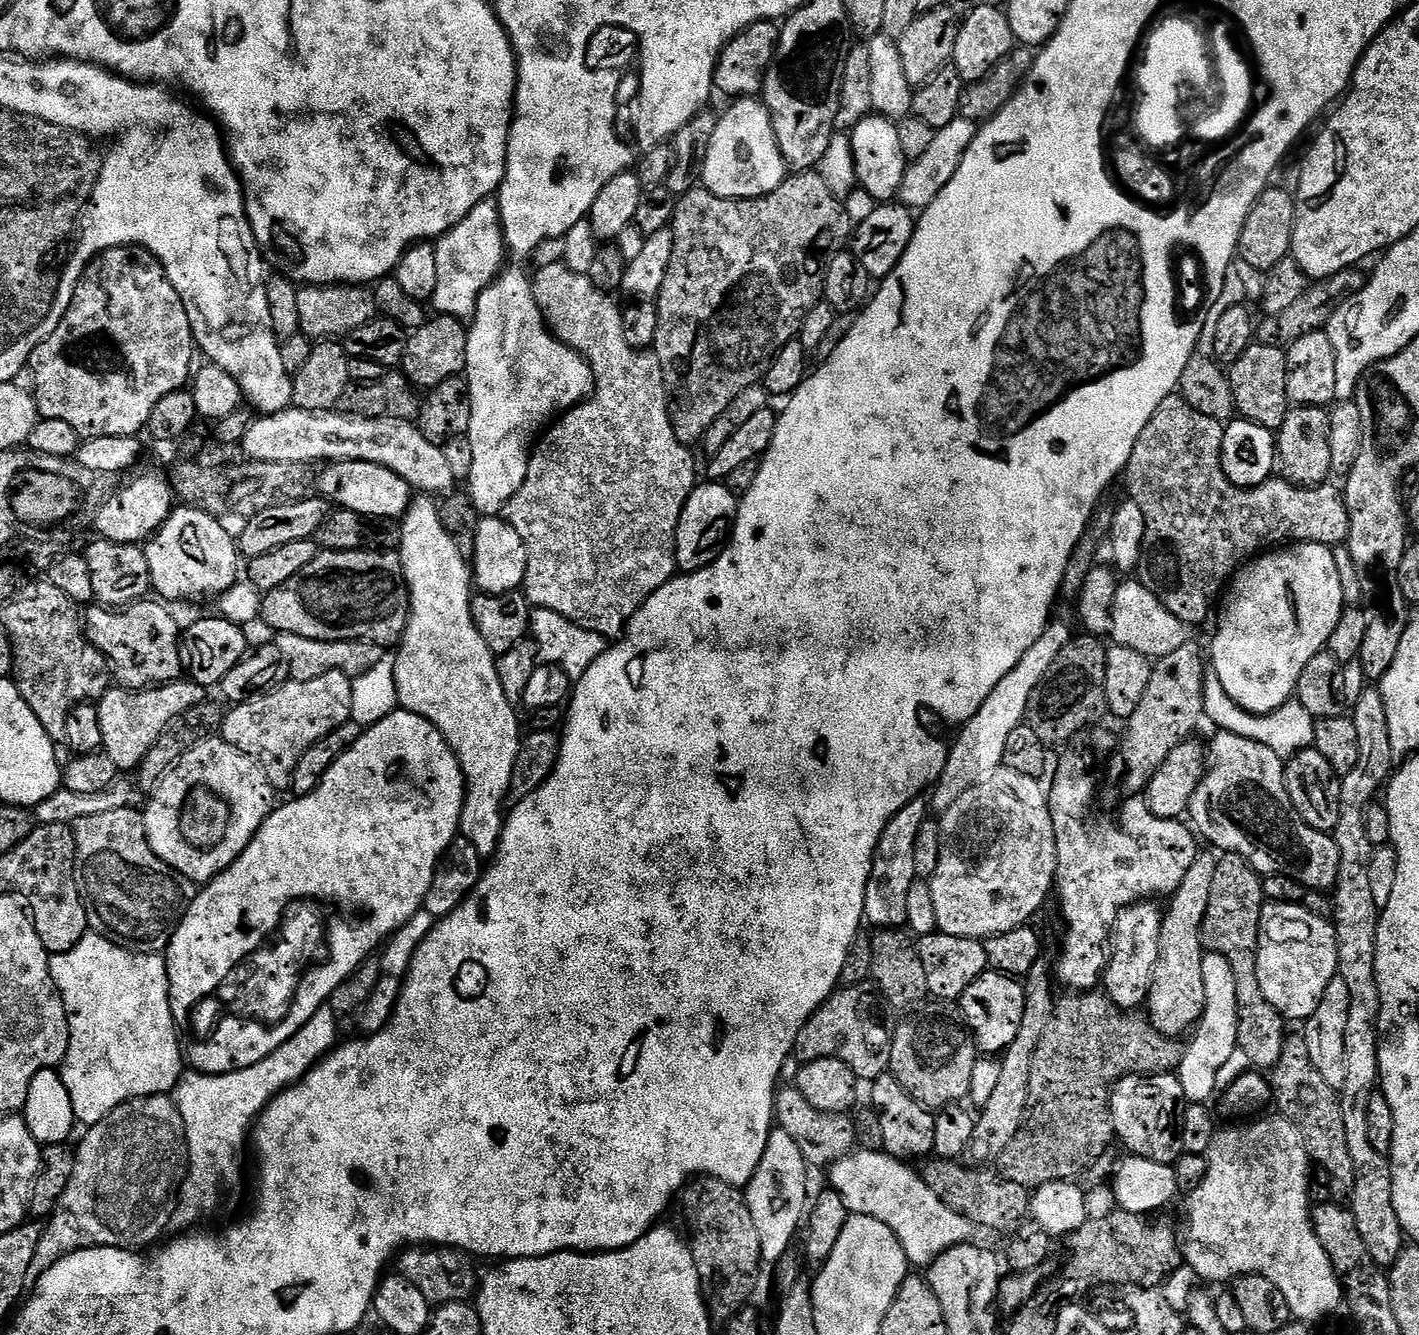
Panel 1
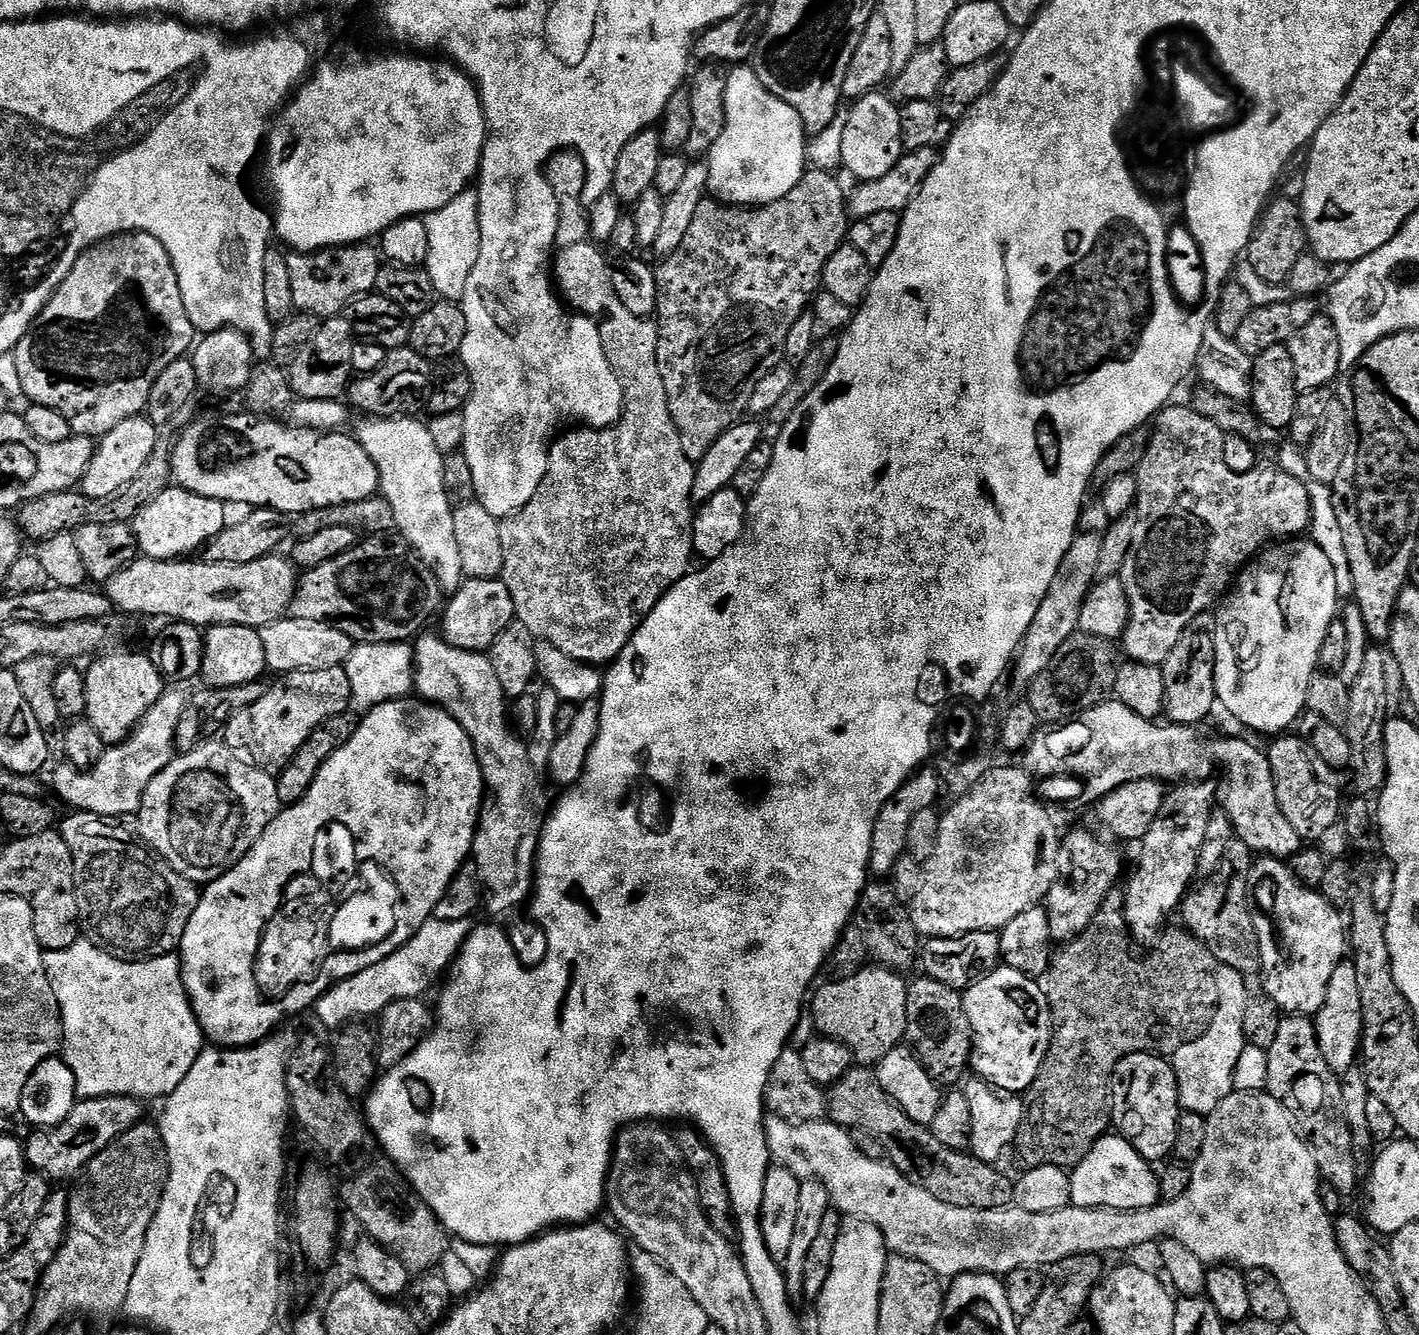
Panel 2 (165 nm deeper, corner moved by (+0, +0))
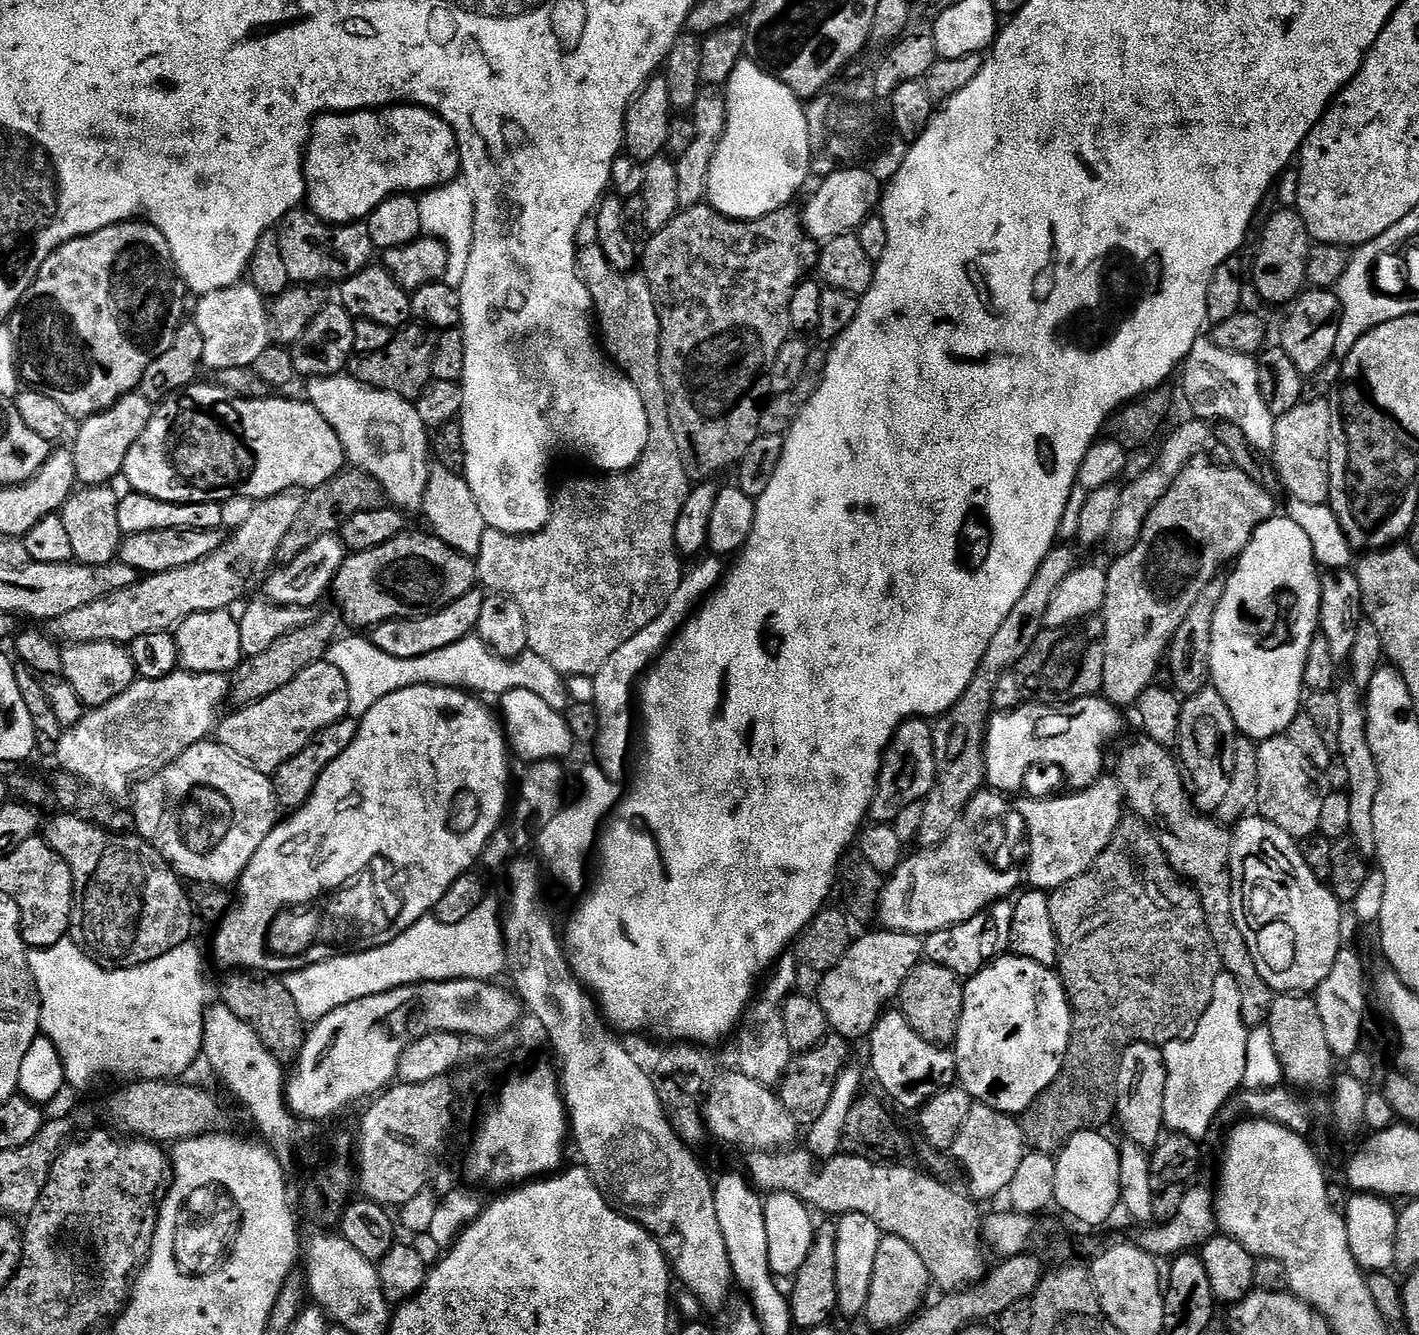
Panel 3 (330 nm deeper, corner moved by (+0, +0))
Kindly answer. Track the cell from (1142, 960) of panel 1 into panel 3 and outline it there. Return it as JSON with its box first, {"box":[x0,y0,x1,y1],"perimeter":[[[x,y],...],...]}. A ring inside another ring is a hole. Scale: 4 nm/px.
{"box":[1178,686,1238,814],"perimeter":[[[1205,686],[1201,692],[1187,697],[1183,706],[1178,759],[1194,793],[1197,809],[1201,813],[1212,814],[1222,798],[1226,798],[1230,777],[1234,775],[1234,742],[1238,737],[1234,714],[1230,714],[1230,706],[1226,706],[1222,694],[1218,694],[1218,690],[1211,686]]]}

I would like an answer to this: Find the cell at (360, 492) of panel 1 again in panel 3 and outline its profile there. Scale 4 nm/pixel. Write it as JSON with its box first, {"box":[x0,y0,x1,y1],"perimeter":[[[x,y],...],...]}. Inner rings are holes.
{"box":[123,382,346,504],"perimeter":[[[193,382],[181,392],[175,392],[173,396],[167,396],[159,404],[152,409],[152,417],[146,426],[146,430],[142,430],[142,434],[138,437],[138,442],[134,442],[134,446],[130,446],[130,454],[126,454],[126,462],[124,463],[123,479],[128,479],[128,488],[133,492],[141,492],[147,496],[158,498],[162,502],[170,502],[171,504],[218,504],[226,500],[233,500],[241,496],[253,502],[257,500],[265,500],[271,496],[277,496],[283,492],[293,490],[311,490],[322,486],[326,482],[330,482],[330,478],[334,478],[340,472],[345,471],[346,457],[344,455],[344,447],[338,438],[338,434],[334,434],[334,430],[330,426],[330,422],[326,422],[326,418],[322,418],[322,414],[318,414],[318,410],[313,404],[300,400],[275,400],[269,398],[266,400],[247,400],[234,392],[227,392],[226,389],[218,387],[215,382],[208,384],[200,384],[201,382]]]}

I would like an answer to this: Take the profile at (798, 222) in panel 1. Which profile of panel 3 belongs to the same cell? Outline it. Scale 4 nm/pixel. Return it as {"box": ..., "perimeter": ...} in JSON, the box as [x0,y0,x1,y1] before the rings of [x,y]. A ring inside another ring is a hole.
{"box":[642,202,818,482],"perimeter":[[[701,202],[692,208],[685,208],[681,210],[679,214],[674,218],[674,222],[670,222],[670,226],[666,226],[666,230],[658,230],[657,232],[651,233],[647,237],[646,243],[642,248],[642,268],[644,264],[644,269],[642,269],[642,275],[644,280],[650,286],[652,291],[652,297],[656,303],[656,309],[658,310],[658,318],[660,319],[660,373],[662,374],[662,382],[664,383],[664,389],[668,395],[668,405],[670,406],[670,426],[674,426],[674,439],[678,441],[678,454],[682,454],[682,466],[686,470],[689,481],[692,482],[708,482],[716,476],[719,472],[724,472],[729,468],[729,470],[735,469],[739,465],[740,460],[746,454],[746,450],[750,450],[750,446],[754,446],[754,438],[761,436],[760,431],[760,414],[762,411],[762,405],[765,403],[766,397],[764,395],[769,395],[770,392],[770,370],[774,366],[774,358],[778,358],[778,350],[782,350],[782,346],[790,338],[790,298],[794,294],[797,284],[801,280],[805,279],[809,275],[808,272],[817,267],[818,264],[818,244],[817,241],[813,240],[811,236],[808,235],[804,230],[804,217],[799,211],[795,212],[795,207],[789,206],[787,208],[779,208],[774,210],[770,214],[766,214],[760,220],[731,220],[728,216],[724,216],[718,210],[714,210],[711,204],[707,202]]]}

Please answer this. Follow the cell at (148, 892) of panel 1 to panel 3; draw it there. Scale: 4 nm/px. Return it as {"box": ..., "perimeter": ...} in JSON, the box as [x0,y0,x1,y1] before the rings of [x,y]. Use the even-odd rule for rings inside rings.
{"box":[43,814,194,968],"perimeter":[[[56,814],[52,821],[47,821],[43,829],[43,839],[48,841],[48,845],[60,855],[70,866],[72,875],[72,927],[70,929],[70,938],[75,944],[83,950],[86,955],[93,960],[114,968],[133,968],[139,964],[150,962],[154,958],[162,958],[162,954],[170,954],[174,946],[182,946],[193,939],[192,936],[192,916],[194,917],[194,900],[193,897],[184,890],[185,881],[181,879],[176,871],[162,858],[162,854],[152,844],[147,844],[139,834],[117,834],[108,832],[104,828],[92,824],[89,820],[83,820],[71,814]]]}

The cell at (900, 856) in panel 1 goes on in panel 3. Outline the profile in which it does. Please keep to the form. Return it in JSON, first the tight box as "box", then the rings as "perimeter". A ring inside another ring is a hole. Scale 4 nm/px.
{"box":[871,719,936,824],"perimeter":[[[927,719],[905,720],[892,736],[884,761],[880,764],[880,777],[876,783],[876,796],[872,799],[871,823],[892,824],[907,807],[919,805],[936,784],[933,725]]]}

